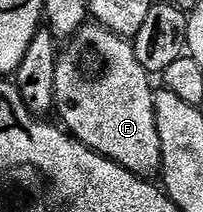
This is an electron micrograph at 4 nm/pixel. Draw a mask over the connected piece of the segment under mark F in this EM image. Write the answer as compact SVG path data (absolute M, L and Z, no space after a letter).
M94 21L88 22L71 36L57 61L54 110L59 111L58 122L89 149L112 159L137 177L154 180L162 172L163 154L155 116L156 88L151 87L151 79L141 61L137 61L134 46L124 36L113 33L107 27L100 27Z

